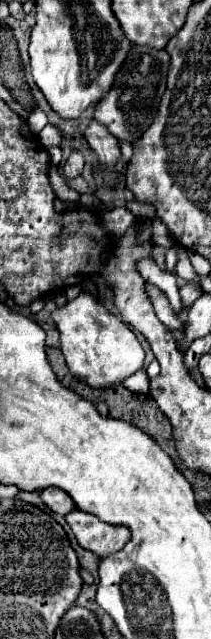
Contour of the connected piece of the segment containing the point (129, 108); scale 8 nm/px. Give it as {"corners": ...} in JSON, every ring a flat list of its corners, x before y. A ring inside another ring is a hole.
{"corners":[[131,45,131,51,125,63,121,65,119,73,115,75,109,93,95,107,95,119,101,121,109,129,109,133,119,141,135,145,157,115,161,97,165,93,167,71,169,71,169,53,165,49]]}

